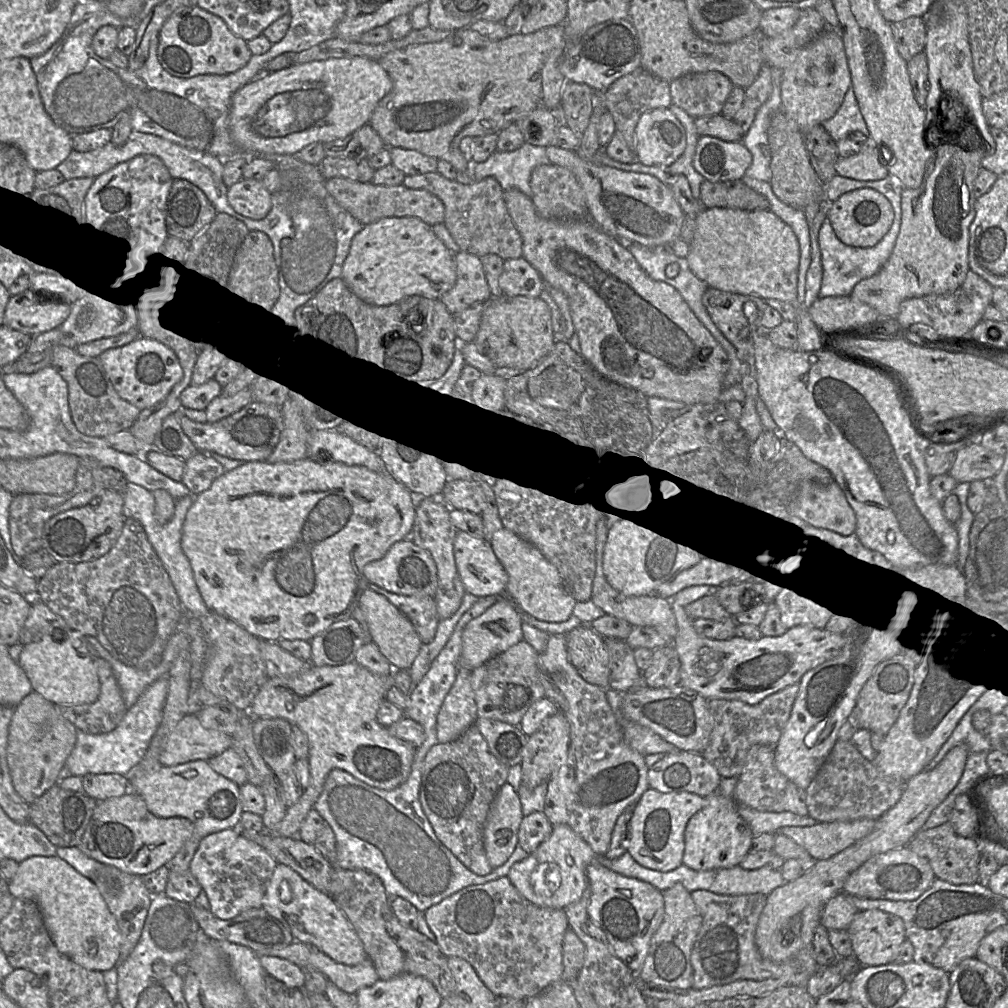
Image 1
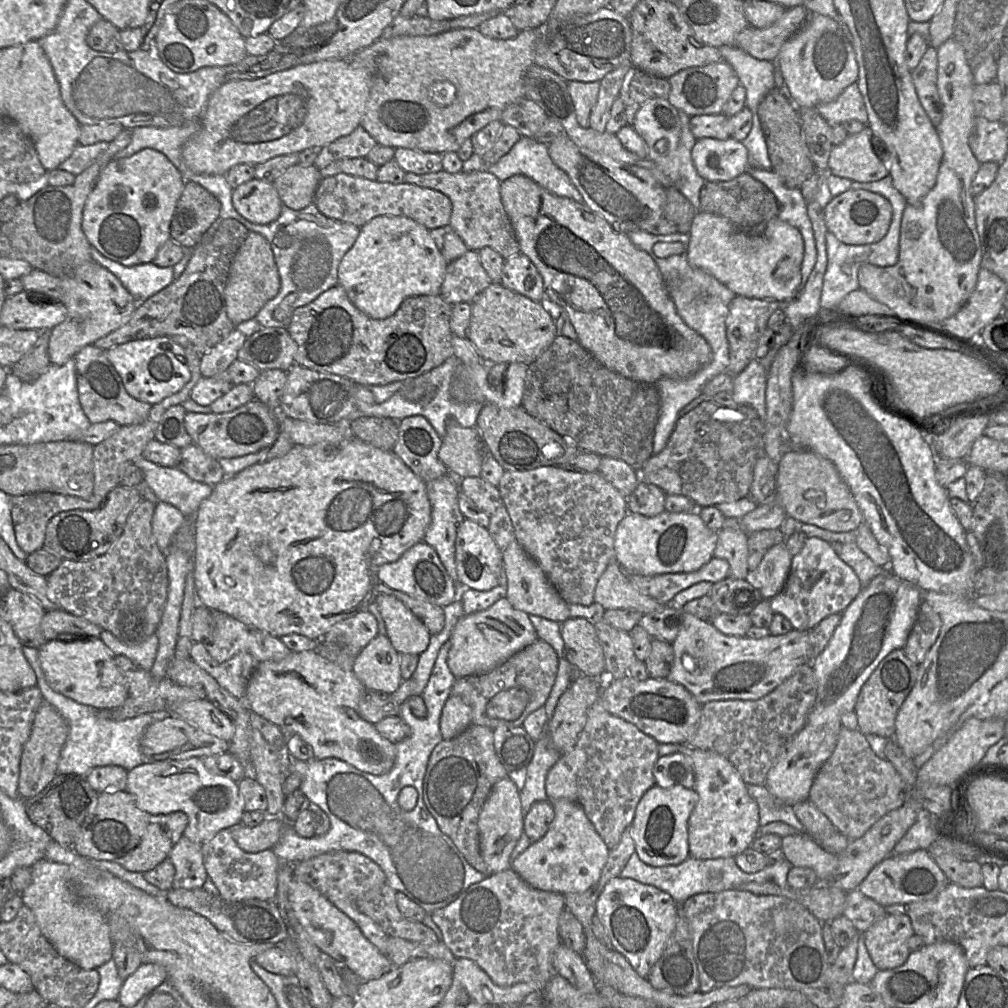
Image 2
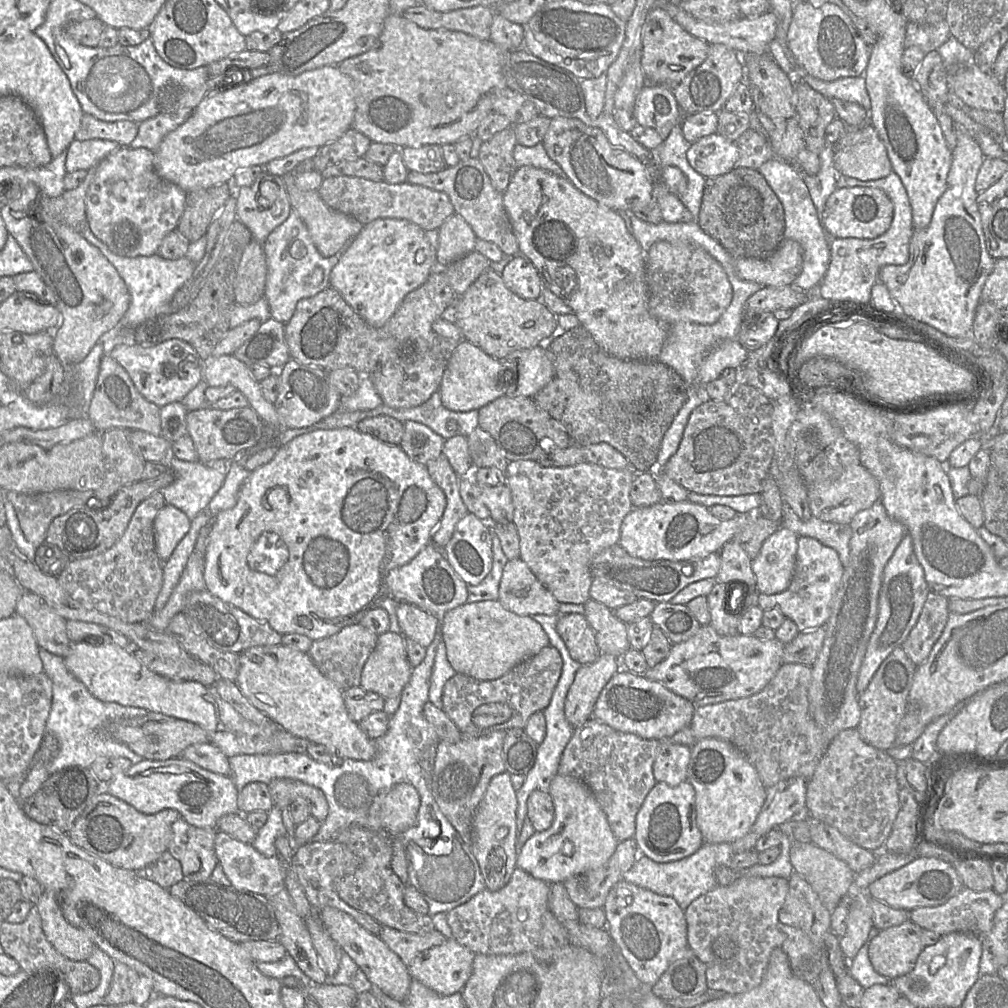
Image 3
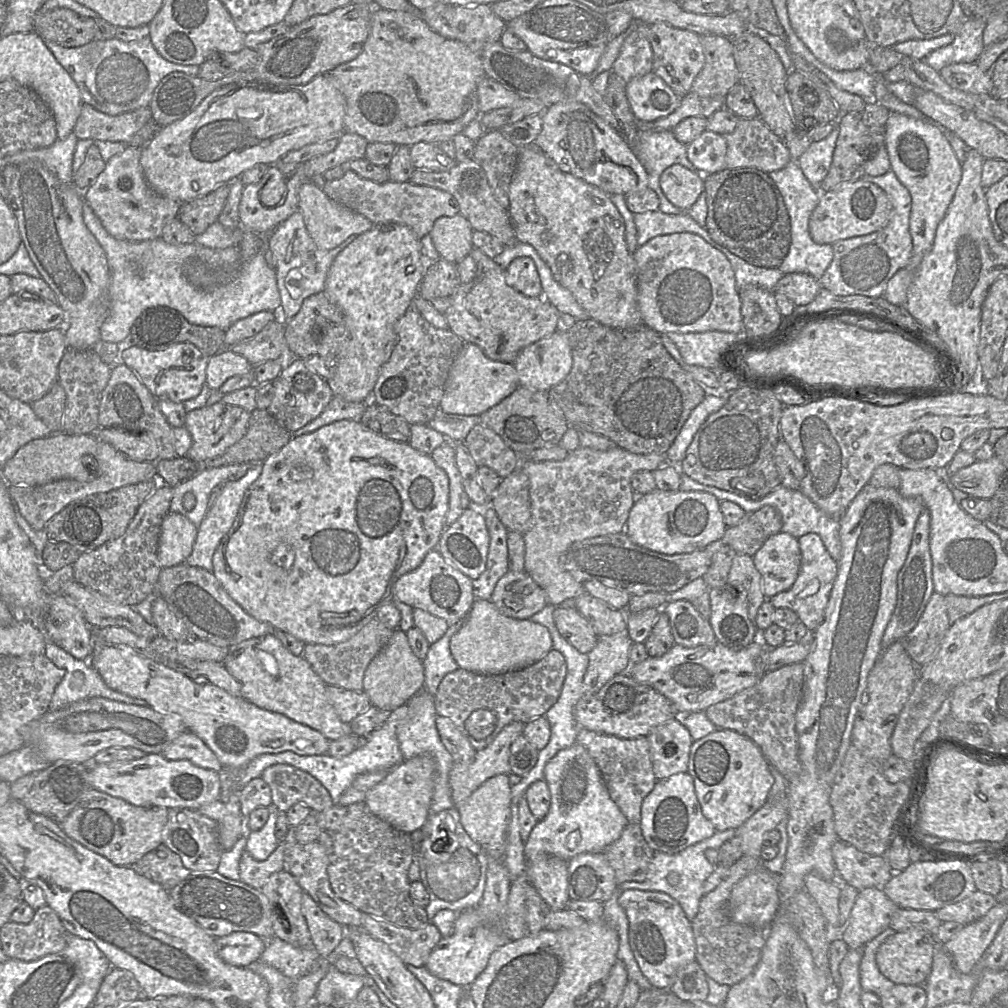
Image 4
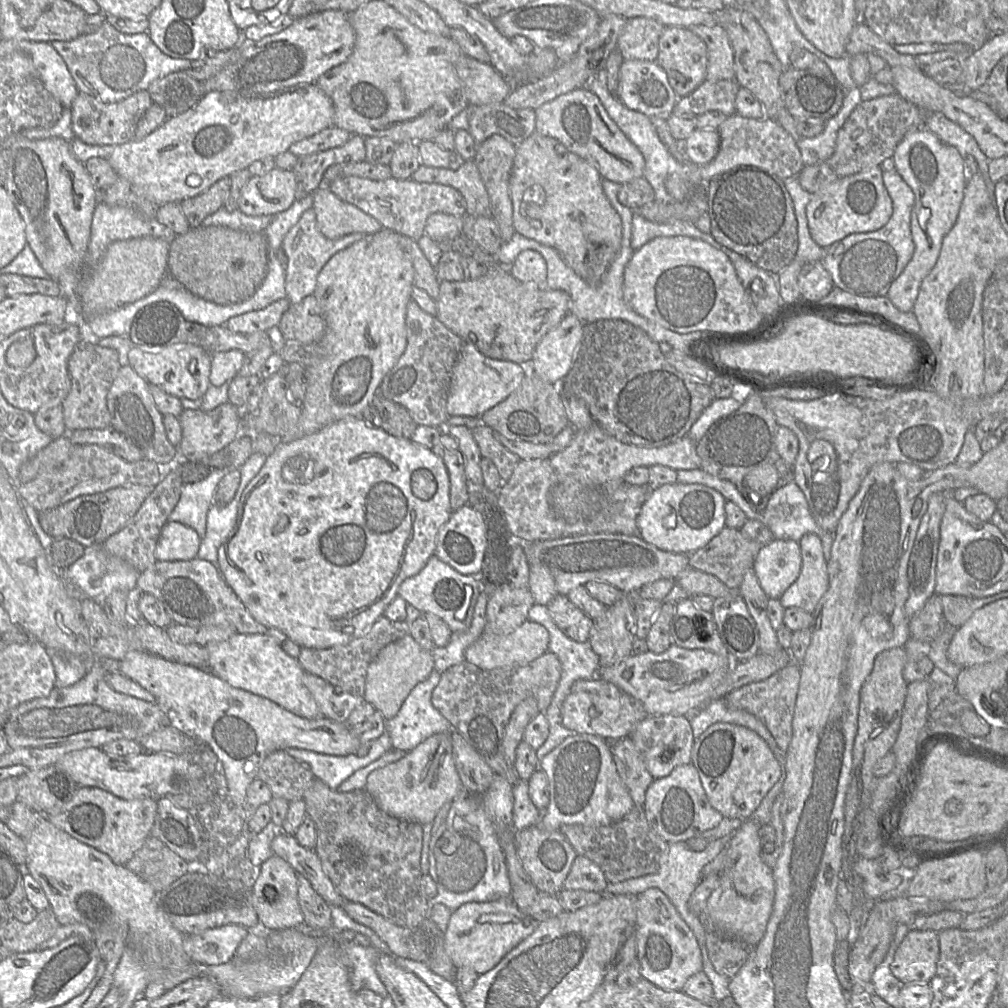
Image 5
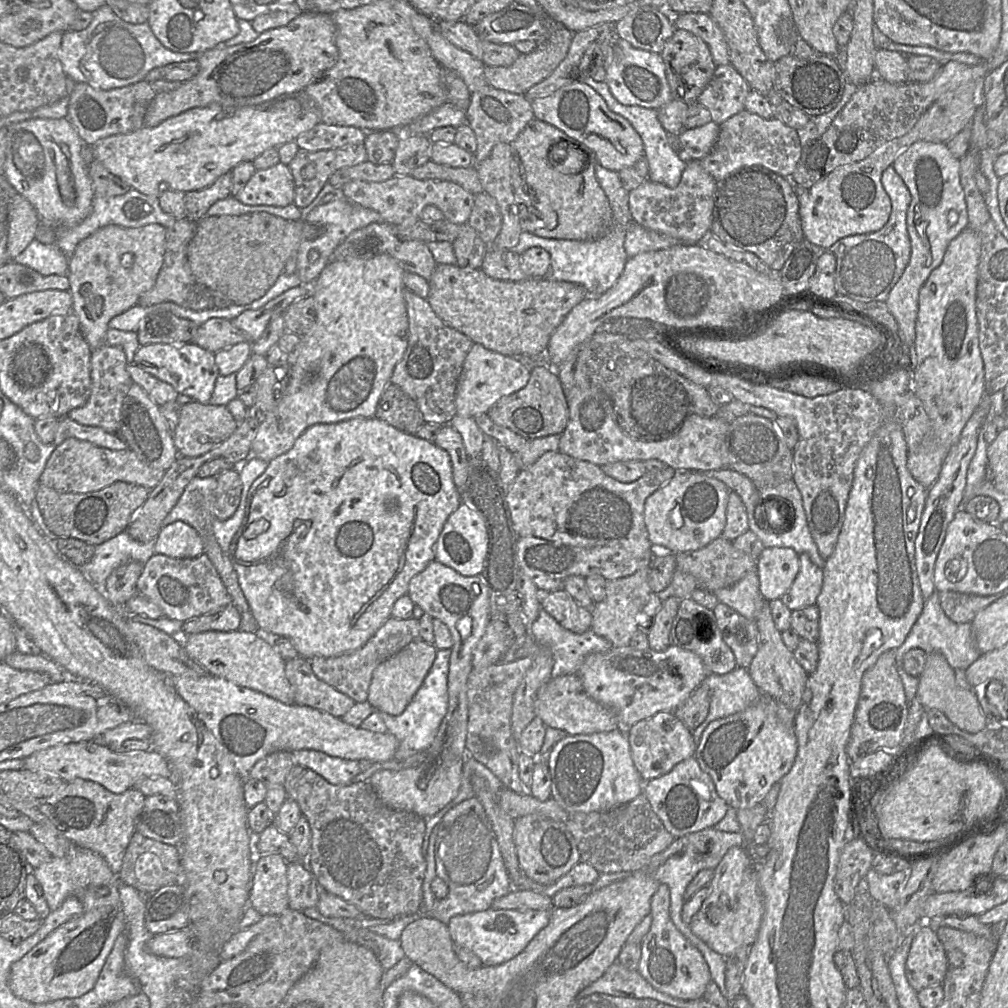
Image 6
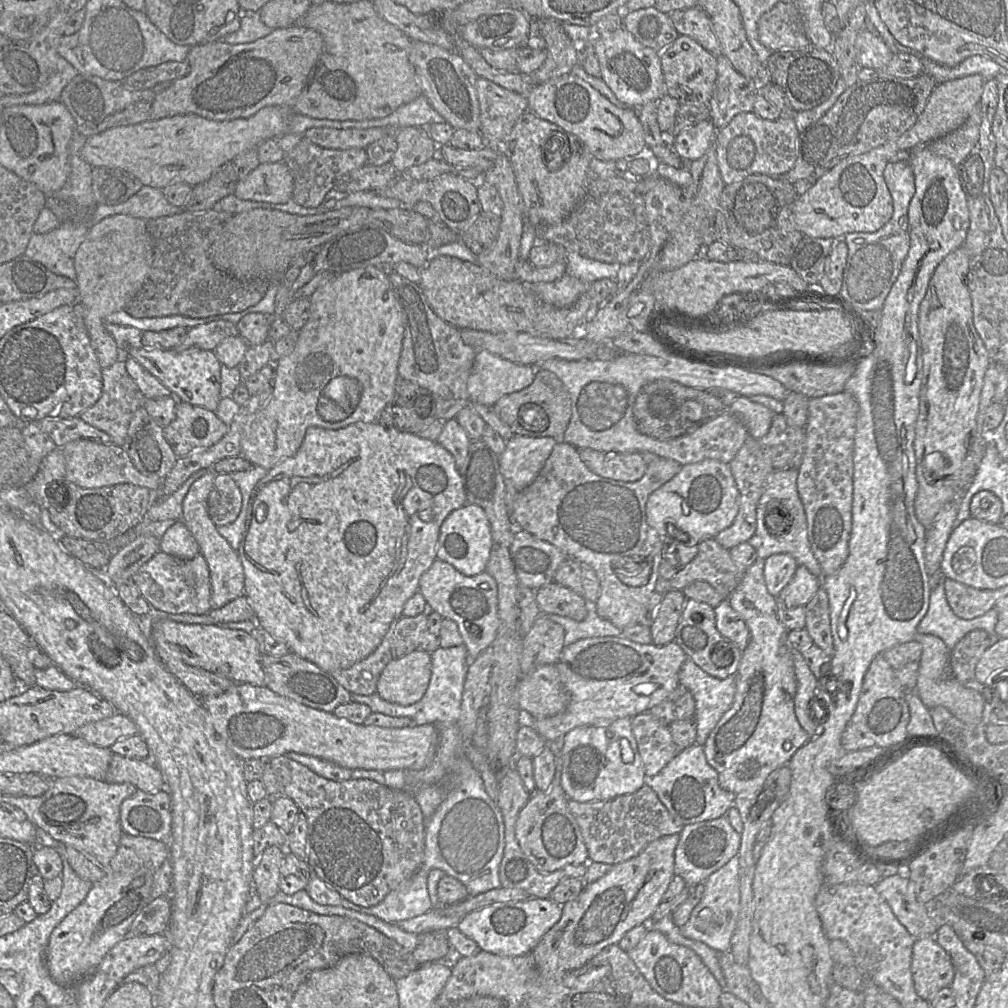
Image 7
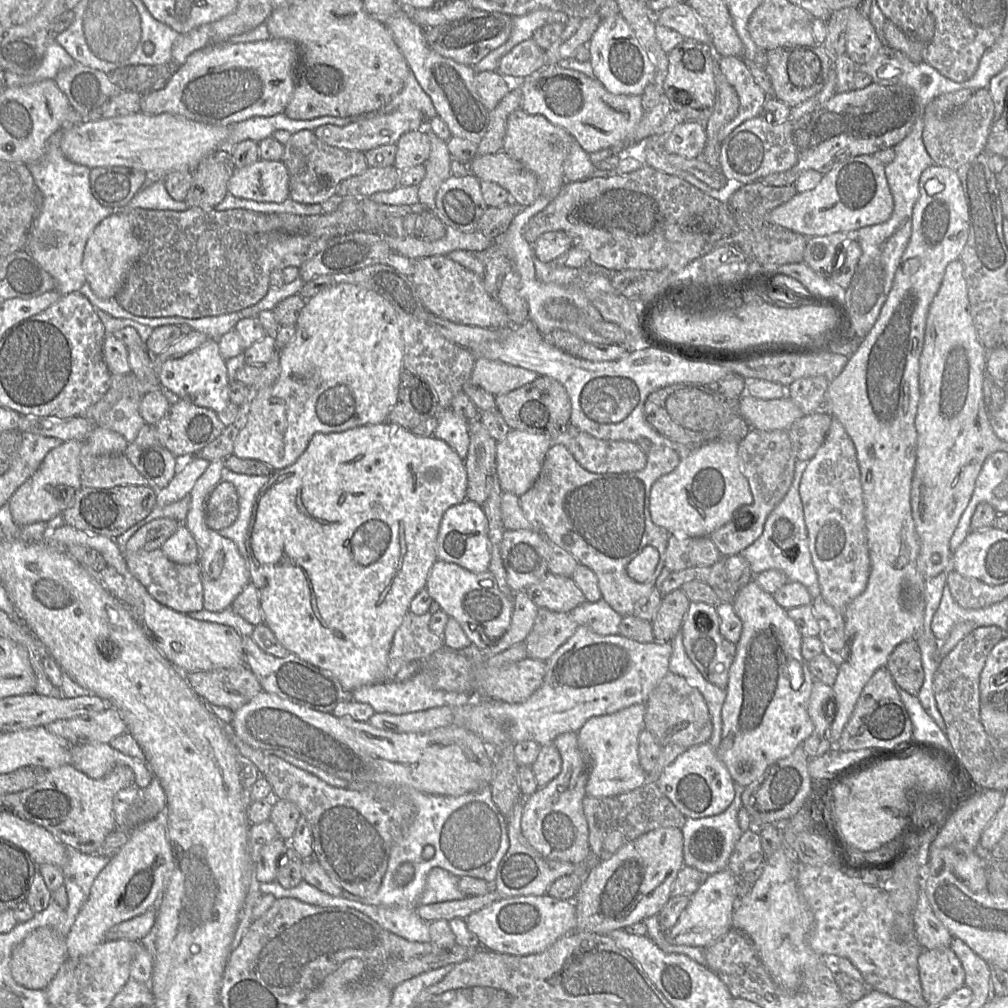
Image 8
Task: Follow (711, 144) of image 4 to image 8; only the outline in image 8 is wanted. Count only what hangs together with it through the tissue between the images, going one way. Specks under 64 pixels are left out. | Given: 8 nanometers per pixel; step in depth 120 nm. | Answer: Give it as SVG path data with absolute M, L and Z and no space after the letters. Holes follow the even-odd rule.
M685 122L677 125L664 141L663 148L667 152L688 159L702 157L707 141L705 127L697 122Z

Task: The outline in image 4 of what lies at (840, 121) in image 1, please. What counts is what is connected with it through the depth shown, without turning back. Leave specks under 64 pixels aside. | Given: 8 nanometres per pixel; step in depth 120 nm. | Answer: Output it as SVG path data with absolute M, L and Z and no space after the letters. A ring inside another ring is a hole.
M819 63L819 71L824 73L841 90L860 96L865 102L876 102L875 76L868 68L837 71Z

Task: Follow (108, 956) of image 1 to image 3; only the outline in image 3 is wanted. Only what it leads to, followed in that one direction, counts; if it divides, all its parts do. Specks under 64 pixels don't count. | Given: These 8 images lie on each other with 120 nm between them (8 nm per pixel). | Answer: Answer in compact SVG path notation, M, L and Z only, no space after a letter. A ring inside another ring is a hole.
M43 891L40 900L33 906L38 909L43 932L53 947L68 959L86 961L95 944L83 930L65 919L53 895Z

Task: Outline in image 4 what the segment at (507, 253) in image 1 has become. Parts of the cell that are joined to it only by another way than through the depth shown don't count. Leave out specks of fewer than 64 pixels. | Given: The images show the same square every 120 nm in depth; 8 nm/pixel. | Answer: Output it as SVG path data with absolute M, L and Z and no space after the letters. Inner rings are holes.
M475 159L457 162L447 171L415 169L409 179L414 185L425 185L450 193L458 202L459 213L464 216L473 230L496 237L505 247L514 246L518 240L512 228L508 210L495 199L483 168Z

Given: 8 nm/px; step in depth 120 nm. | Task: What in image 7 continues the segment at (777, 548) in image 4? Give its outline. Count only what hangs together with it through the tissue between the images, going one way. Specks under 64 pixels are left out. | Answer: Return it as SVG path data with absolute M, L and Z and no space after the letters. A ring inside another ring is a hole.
M786 553L773 554L764 560L764 580L768 592L777 597L781 590L792 580L798 564Z

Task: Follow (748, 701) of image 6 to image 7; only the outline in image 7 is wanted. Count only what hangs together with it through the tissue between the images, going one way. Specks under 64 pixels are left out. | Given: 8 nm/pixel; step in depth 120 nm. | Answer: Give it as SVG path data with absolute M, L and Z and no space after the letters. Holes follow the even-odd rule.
M687 656L680 667L678 678L695 700L696 743L704 746L713 728L733 703L736 677L715 678Z

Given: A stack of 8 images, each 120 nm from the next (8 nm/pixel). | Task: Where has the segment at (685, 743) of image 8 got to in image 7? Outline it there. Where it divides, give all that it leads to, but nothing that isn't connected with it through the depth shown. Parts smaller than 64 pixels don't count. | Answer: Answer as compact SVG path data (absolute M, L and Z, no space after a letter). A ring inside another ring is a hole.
M679 684L667 698L647 712L650 712L663 723L670 725L677 720L693 718L695 700L692 694Z

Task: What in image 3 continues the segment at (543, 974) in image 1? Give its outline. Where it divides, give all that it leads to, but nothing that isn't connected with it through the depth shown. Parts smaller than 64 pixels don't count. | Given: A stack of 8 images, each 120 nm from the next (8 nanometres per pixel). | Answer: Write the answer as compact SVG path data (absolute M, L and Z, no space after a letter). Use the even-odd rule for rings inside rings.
M516 868L502 889L484 889L446 913L452 939L476 955L515 955L541 947L542 918L549 910L549 883Z

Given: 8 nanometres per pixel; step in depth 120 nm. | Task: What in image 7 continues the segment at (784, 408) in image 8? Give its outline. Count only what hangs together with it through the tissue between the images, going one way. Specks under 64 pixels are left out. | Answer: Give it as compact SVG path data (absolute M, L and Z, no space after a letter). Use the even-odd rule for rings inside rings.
M738 395L729 405L729 412L741 420L748 434L755 439L760 439L768 433L775 415L766 406L753 402L749 397L741 395Z

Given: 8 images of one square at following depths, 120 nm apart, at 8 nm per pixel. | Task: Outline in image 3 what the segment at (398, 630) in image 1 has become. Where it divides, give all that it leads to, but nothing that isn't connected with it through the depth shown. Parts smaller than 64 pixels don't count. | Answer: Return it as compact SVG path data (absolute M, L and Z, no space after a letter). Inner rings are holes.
M400 602L396 609L400 633L427 648L433 641L442 616L433 615L411 603Z

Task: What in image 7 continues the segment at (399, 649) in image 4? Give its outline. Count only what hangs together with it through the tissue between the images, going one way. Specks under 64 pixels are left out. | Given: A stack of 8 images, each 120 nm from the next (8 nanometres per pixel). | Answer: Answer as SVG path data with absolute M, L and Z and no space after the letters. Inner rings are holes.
M413 651L386 665L378 679L376 693L390 703L409 706L423 697L430 677L431 654Z

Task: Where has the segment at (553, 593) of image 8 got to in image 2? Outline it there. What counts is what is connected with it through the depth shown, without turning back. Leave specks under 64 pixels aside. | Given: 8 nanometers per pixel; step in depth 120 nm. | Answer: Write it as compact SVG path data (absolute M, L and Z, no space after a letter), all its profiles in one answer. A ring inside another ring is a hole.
M570 617L560 627L565 656L579 674L605 677L604 654L594 622Z

